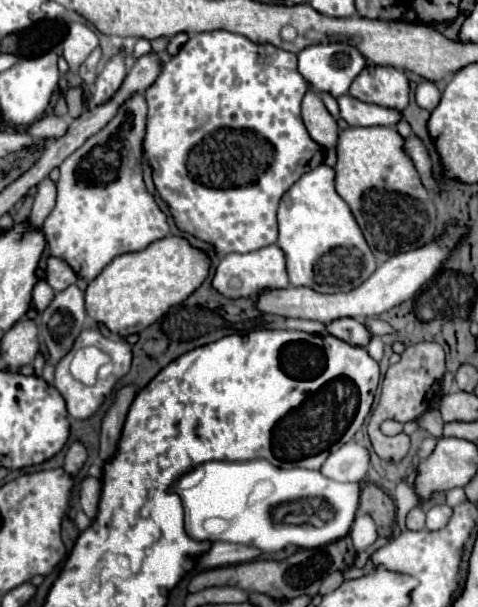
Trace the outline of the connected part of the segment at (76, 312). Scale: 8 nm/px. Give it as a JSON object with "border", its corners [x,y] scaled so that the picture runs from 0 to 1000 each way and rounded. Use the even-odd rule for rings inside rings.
{"border":[[[146,471],[138,474],[134,481],[121,481],[109,494],[109,501],[84,517],[84,527],[79,527],[79,544],[84,544],[84,554],[100,573],[100,593],[96,593],[96,603],[92,603],[92,616],[88,623],[109,633],[113,626],[113,606],[117,600],[151,577],[151,567],[155,560],[163,557],[163,550],[172,547],[176,540],[176,527],[180,527],[180,511],[176,511],[176,481],[163,474],[163,471]]]}

